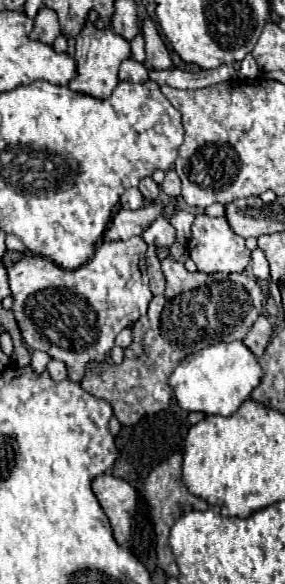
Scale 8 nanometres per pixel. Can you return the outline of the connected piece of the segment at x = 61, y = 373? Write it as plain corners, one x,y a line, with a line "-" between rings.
54,359
48,363
48,373
54,381
64,381
68,377
66,365
62,365
62,361
54,361

